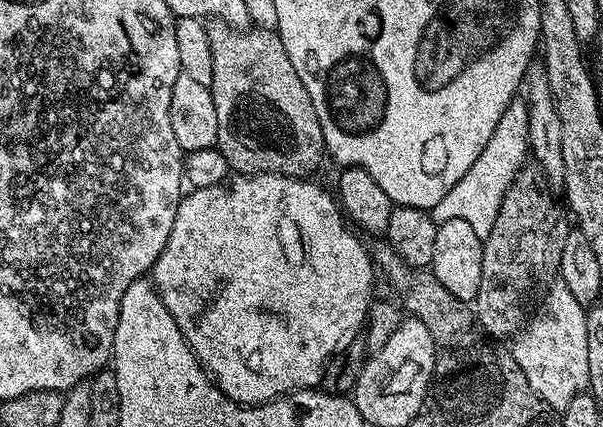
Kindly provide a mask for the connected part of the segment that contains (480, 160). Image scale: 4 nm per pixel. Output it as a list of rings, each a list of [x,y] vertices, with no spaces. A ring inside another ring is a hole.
[[[515,97],[504,109],[504,117],[496,124],[488,145],[476,157],[476,162],[448,193],[444,193],[441,201],[432,208],[435,223],[444,221],[468,221],[472,225],[476,237],[485,239],[492,233],[492,225],[496,225],[496,217],[500,213],[500,205],[504,201],[504,193],[512,185],[512,181],[527,166],[530,155],[530,122],[528,121],[528,105],[525,98]]]

